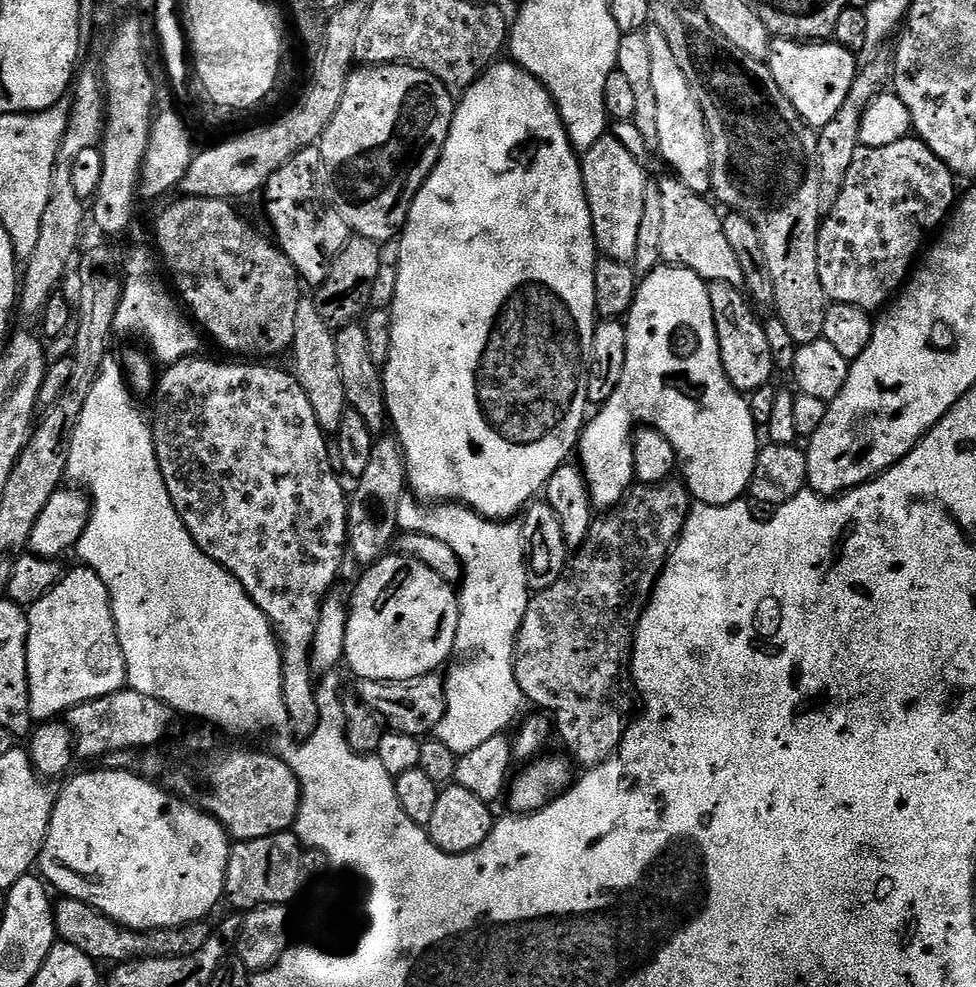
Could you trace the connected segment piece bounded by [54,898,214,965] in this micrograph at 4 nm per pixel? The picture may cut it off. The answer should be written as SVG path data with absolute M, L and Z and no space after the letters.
M60 898L55 901L54 909L57 937L72 947L69 949L97 962L112 960L113 965L155 956L189 956L201 952L206 942L214 936L214 928L211 928L208 922L183 924L177 928L160 928L156 932L134 932L131 928L116 924L106 914L81 900Z

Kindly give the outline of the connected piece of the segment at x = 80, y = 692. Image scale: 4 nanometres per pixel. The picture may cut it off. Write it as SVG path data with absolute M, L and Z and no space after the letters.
M79 567L73 572L65 571L60 581L28 612L28 701L36 722L47 722L82 702L114 694L128 683L108 587L93 568Z

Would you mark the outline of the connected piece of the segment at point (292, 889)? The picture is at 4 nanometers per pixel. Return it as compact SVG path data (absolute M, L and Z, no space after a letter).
M292 830L270 834L266 838L254 838L253 840L241 840L233 843L228 853L228 865L224 879L224 895L227 903L232 903L236 908L244 908L243 910L265 908L267 904L291 905L291 900L300 892L300 880L305 879L302 870L304 851L300 839Z

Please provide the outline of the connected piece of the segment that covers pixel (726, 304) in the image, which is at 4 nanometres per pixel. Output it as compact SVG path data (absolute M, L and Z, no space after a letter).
M717 280L708 284L708 293L720 343L720 356L724 359L724 369L732 385L741 394L751 394L760 387L771 385L774 380L772 371L778 368L778 357L772 353L769 329L760 325L755 312L757 309L750 303L749 297L737 285Z

